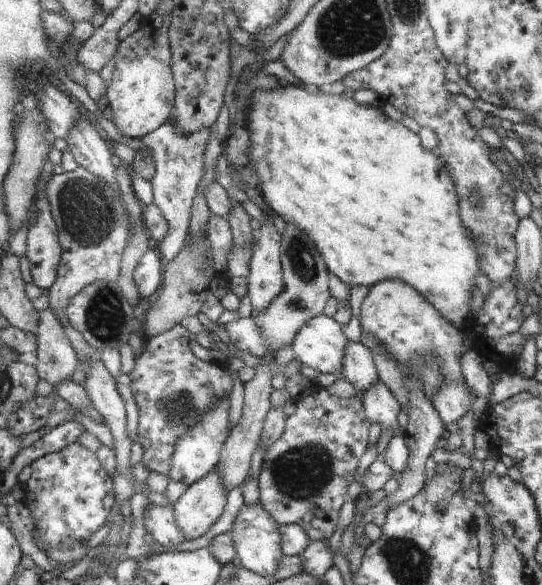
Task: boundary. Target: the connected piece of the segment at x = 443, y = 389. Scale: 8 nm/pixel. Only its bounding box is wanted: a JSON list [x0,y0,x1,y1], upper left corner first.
[432,382,473,425]

